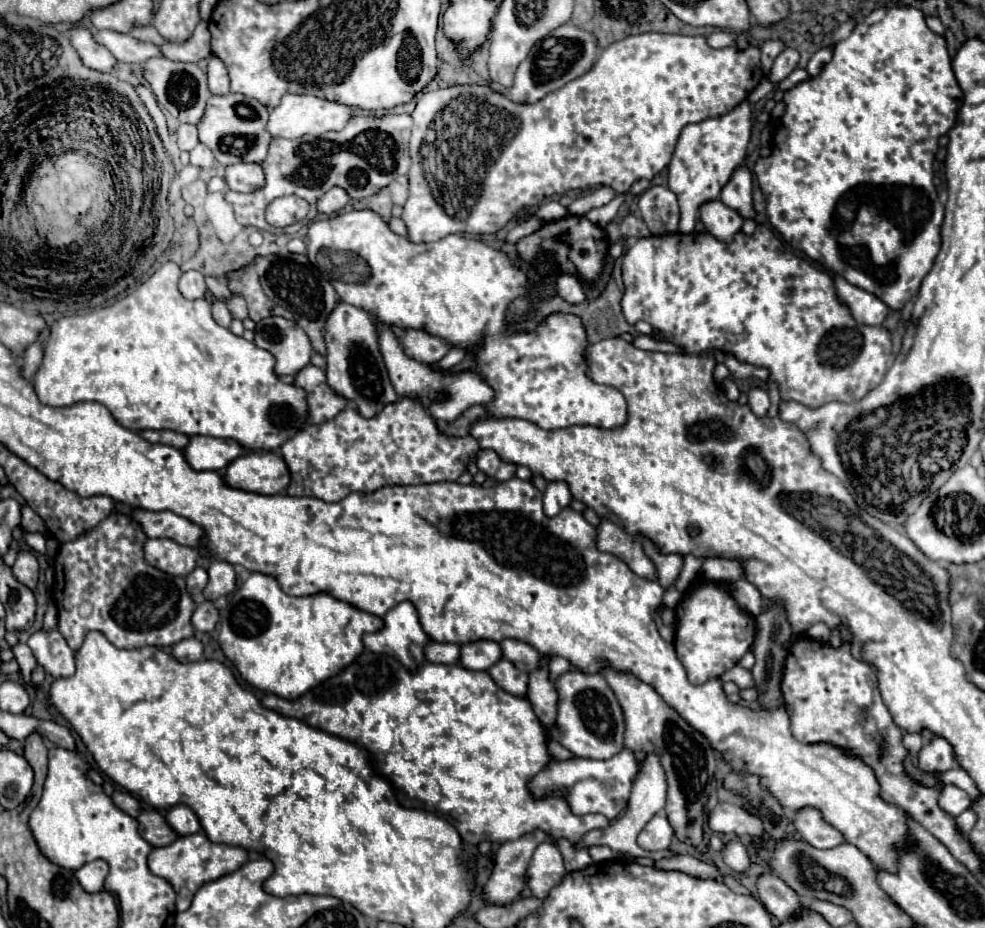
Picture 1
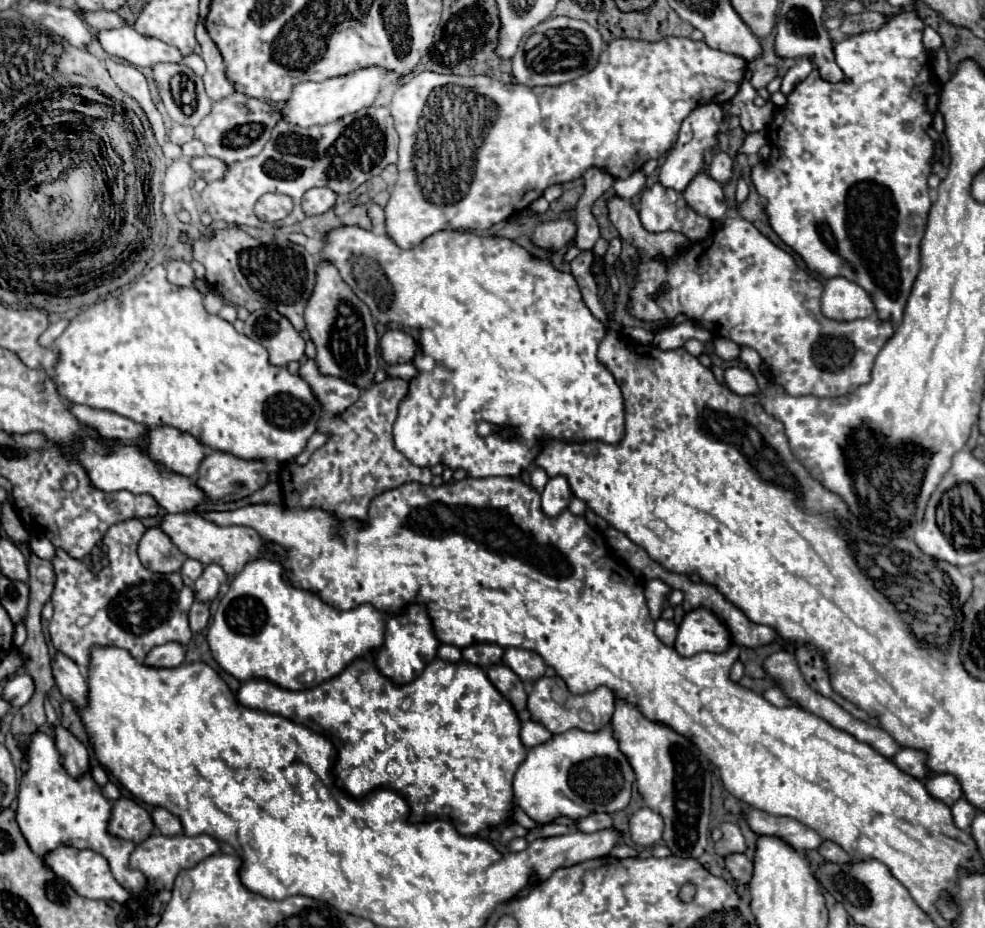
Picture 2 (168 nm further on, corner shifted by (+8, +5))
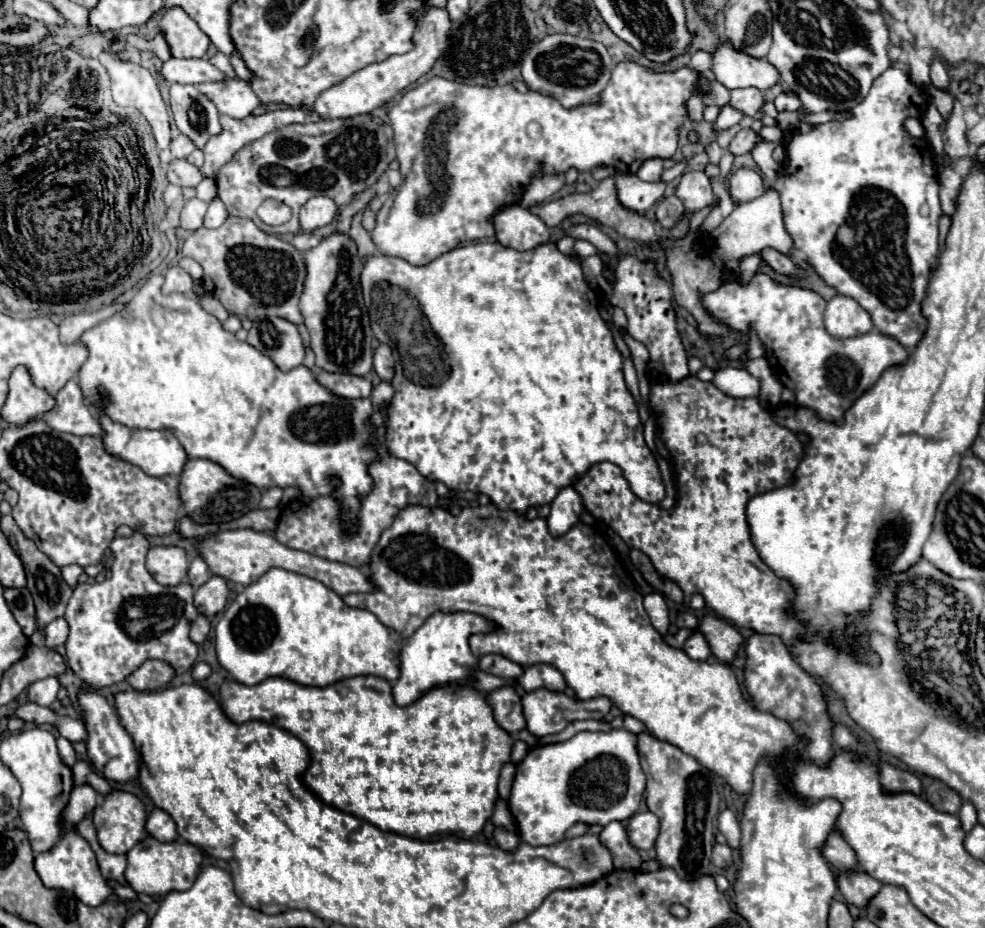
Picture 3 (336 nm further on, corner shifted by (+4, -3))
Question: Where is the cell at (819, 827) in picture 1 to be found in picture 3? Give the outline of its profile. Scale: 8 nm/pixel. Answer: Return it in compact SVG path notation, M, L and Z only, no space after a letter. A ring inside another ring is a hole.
M842 871L838 875L838 887L846 903L852 903L860 911L864 911L864 907L868 907L868 899L872 899L872 895L880 891L882 883L862 871Z

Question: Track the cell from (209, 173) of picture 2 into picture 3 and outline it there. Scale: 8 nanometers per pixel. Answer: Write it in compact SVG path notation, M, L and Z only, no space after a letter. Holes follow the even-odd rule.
M172 159L166 173L168 181L178 187L196 187L204 177L202 173L184 159Z

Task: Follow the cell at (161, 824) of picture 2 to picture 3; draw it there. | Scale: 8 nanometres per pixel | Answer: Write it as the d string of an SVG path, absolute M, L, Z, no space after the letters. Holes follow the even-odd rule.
M154 809L146 821L146 829L152 837L156 837L158 841L176 841L178 833L176 833L176 823L172 821L172 817L162 811L162 809Z

